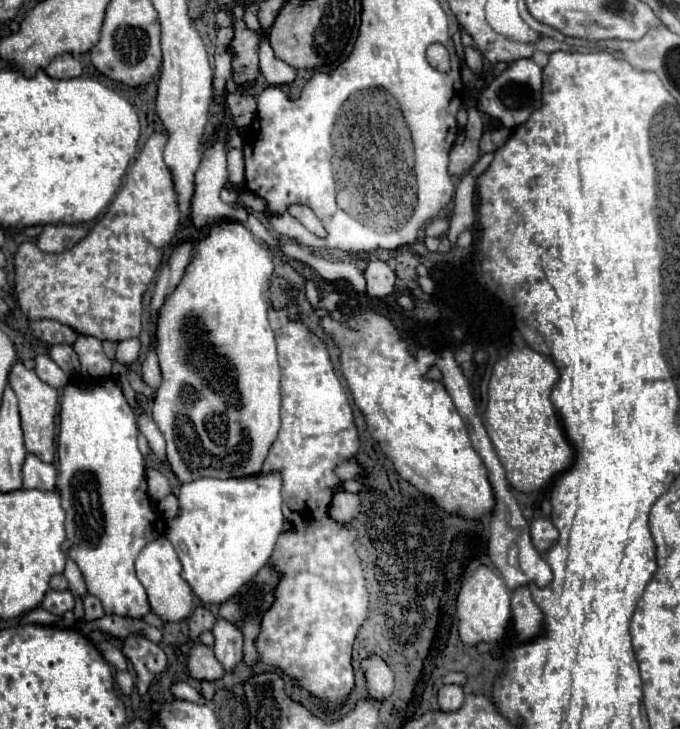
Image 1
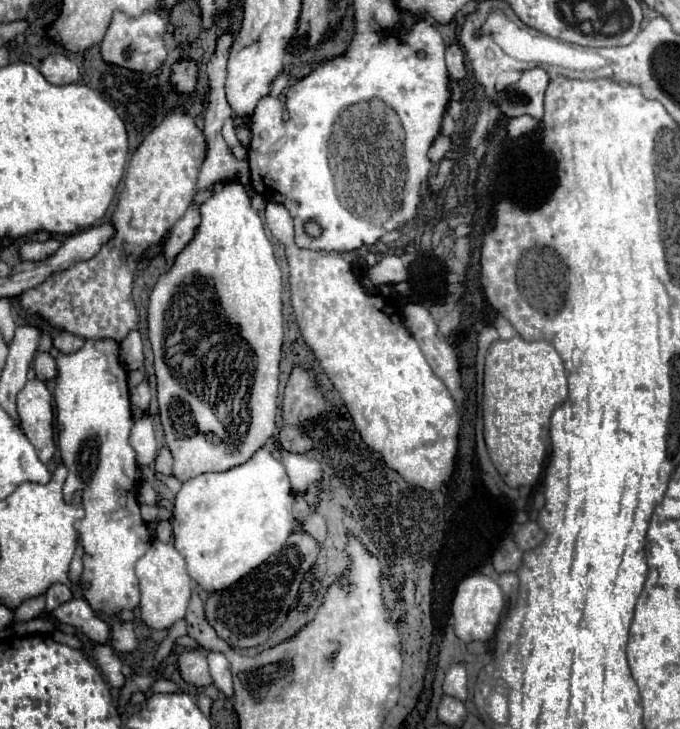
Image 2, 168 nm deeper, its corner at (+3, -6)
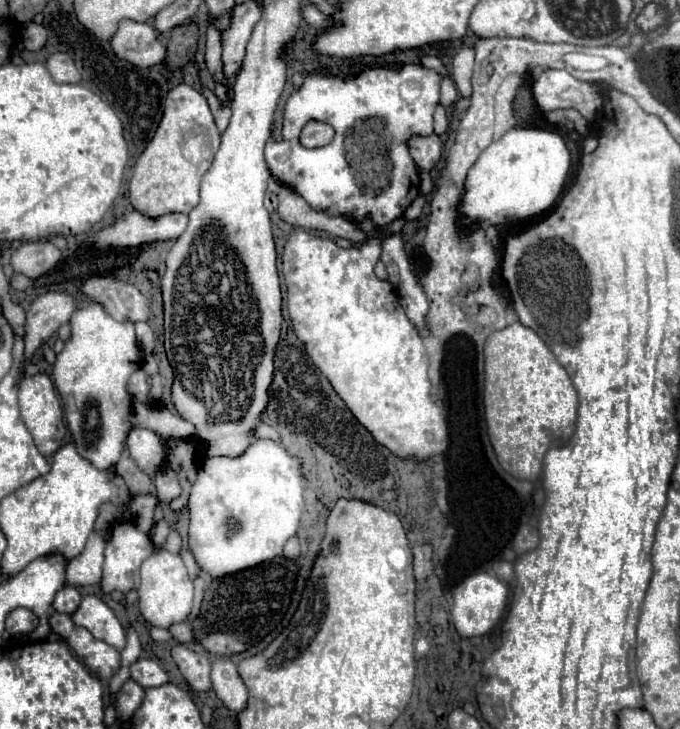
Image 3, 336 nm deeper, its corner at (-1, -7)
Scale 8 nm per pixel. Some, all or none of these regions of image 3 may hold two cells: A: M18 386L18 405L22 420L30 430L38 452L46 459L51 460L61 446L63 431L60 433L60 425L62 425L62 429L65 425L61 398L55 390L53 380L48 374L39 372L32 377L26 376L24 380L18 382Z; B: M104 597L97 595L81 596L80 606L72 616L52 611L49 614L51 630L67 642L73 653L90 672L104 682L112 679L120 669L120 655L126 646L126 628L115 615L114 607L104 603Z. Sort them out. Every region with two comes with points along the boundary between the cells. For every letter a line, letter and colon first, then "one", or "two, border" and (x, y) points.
A: one
B: two, border (71, 616), (70, 618), (76, 624), (85, 627), (98, 639), (104, 640), (120, 651)

